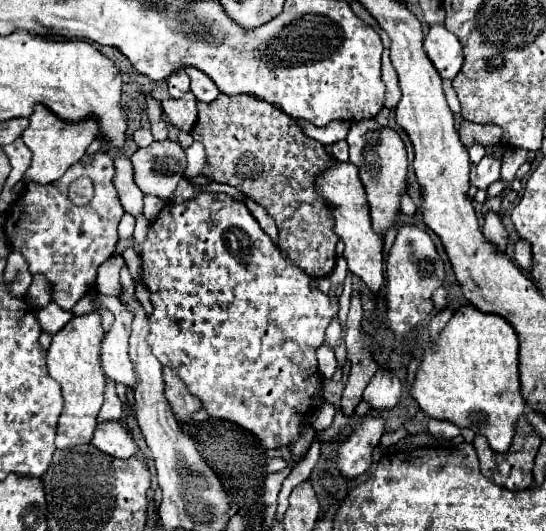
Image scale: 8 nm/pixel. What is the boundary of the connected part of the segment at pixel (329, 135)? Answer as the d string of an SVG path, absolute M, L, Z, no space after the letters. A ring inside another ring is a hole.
M296 119L296 123L300 125L300 129L308 135L308 137L314 137L316 141L320 141L324 147L330 147L334 145L336 141L340 139L346 139L346 133L350 129L350 123L348 121L332 121L330 125L326 127L316 127L304 119Z

